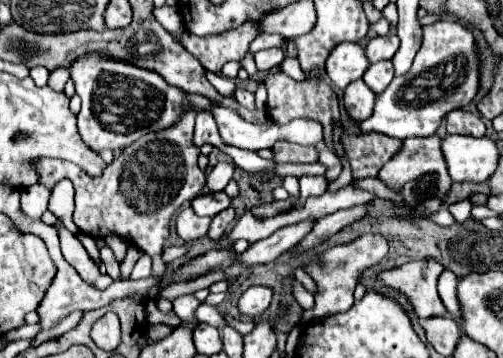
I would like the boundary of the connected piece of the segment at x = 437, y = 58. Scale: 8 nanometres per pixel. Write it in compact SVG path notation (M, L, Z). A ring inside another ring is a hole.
M441 20L429 26L423 26L423 44L413 60L409 74L395 78L383 94L377 96L375 112L371 118L359 124L361 132L381 132L395 138L409 136L433 136L441 118L457 108L467 106L479 88L479 58L475 52L473 34L459 20Z

